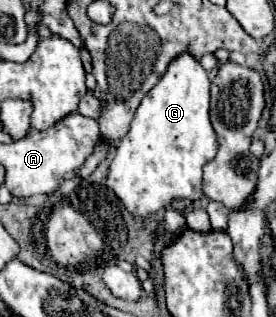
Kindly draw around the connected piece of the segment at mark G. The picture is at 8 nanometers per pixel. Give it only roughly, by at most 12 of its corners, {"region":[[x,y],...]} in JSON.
{"region":[[176,57],[116,143],[136,219],[200,201],[216,157],[210,79]]}

